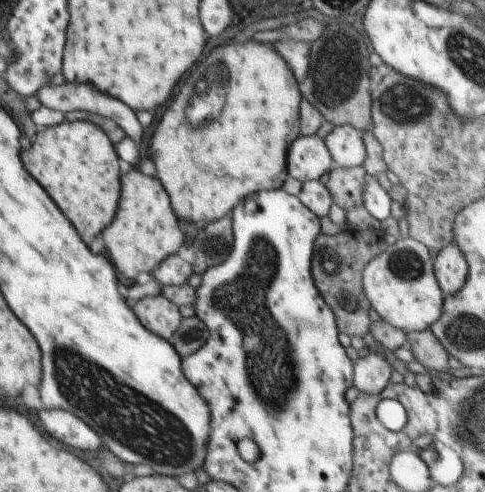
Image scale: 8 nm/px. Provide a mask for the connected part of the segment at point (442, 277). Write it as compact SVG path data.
M445 246L433 260L434 274L442 295L456 294L465 285L468 276L468 263L457 246Z

